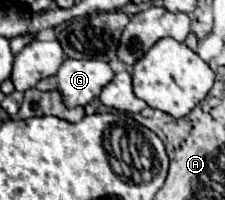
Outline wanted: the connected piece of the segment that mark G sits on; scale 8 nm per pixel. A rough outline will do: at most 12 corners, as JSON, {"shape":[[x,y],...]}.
{"shape":[[65,60],[57,72],[67,108],[85,106],[113,80],[99,60]]}

